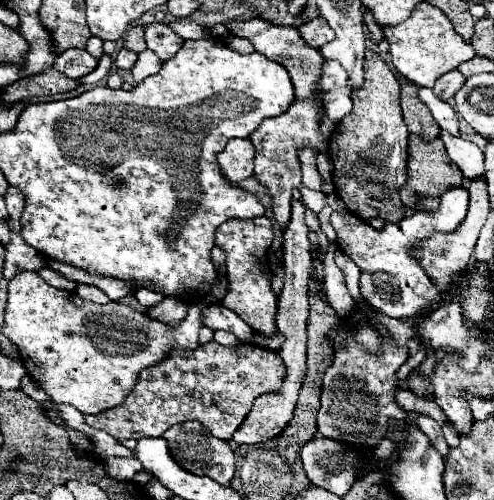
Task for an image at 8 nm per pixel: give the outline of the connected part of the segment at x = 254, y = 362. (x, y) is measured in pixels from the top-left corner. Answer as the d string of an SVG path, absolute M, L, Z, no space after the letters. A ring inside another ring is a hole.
M209 341L205 345L199 345L193 351L191 349L173 349L169 357L145 367L139 373L133 391L127 395L127 399L121 405L107 409L103 413L97 413L97 415L85 415L85 421L95 429L107 431L117 441L131 439L131 437L133 439L161 437L175 423L199 421L211 431L213 437L229 441L231 435L235 433L235 429L243 423L243 419L251 411L255 397L259 397L261 393L269 393L271 389L279 389L283 377L285 377L283 361L279 359L279 353L275 353L271 349L249 345L249 343L241 343L237 347L223 347L215 341Z

